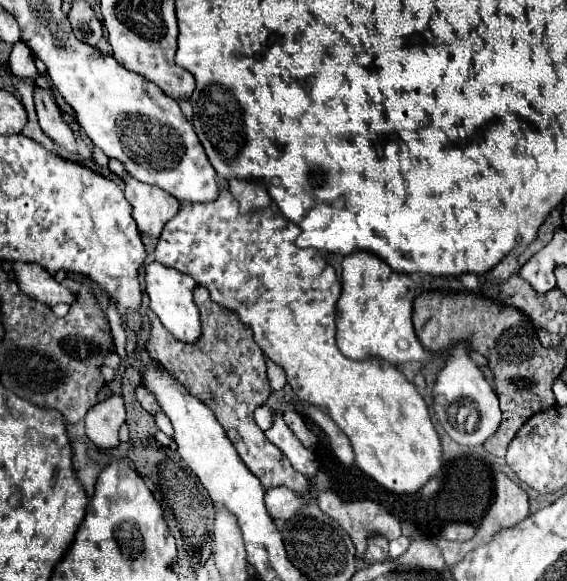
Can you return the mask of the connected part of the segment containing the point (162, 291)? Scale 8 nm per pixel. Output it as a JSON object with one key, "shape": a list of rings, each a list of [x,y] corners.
{"shape":[[[151,263],[145,267],[145,291],[151,299],[149,307],[159,317],[163,327],[183,343],[197,343],[197,339],[201,337],[201,315],[193,299],[195,285],[197,283],[191,275],[185,275],[177,269],[163,267],[161,263]]]}

